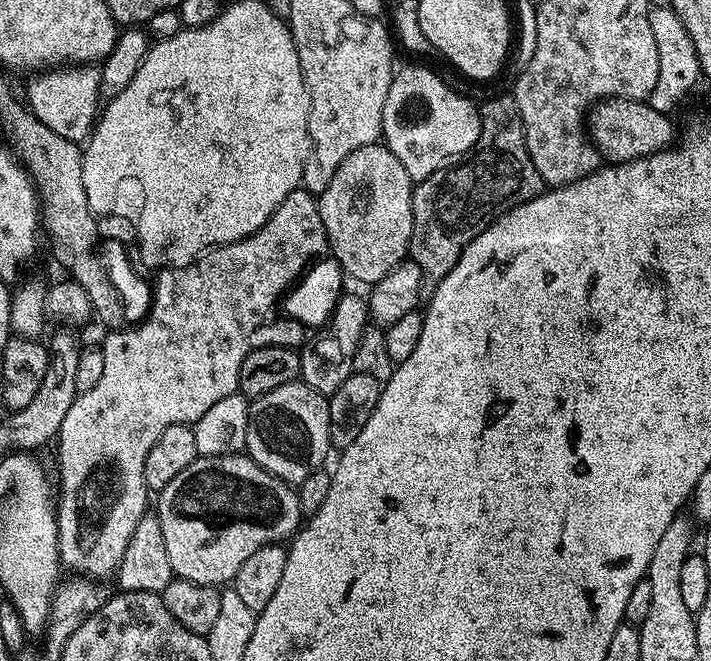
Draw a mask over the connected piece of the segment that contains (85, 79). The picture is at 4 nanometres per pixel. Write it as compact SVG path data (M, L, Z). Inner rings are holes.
M92 64L64 66L36 74L28 84L27 107L42 126L50 126L54 134L67 140L87 141L97 119L100 100L100 70ZM97 104L97 108L96 108Z

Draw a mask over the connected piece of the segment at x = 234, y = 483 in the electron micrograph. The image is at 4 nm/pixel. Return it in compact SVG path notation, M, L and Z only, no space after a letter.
M247 454L197 456L186 470L182 470L182 474L178 474L178 478L170 478L167 486L159 489L158 496L160 501L157 504L155 501L154 514L160 519L170 566L179 579L195 584L224 586L235 581L242 562L246 562L254 550L287 541L302 524L295 491L254 463Z

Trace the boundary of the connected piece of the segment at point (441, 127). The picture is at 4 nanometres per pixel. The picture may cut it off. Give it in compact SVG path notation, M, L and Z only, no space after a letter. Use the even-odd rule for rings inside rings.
M399 69L386 90L380 134L394 158L406 166L406 174L419 182L472 151L480 137L480 110L430 69Z

